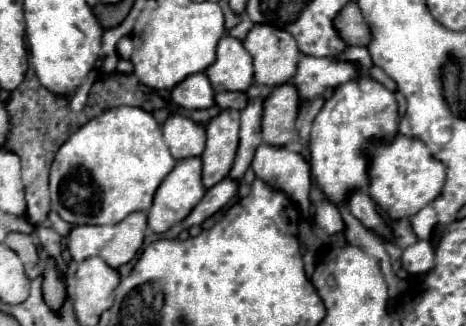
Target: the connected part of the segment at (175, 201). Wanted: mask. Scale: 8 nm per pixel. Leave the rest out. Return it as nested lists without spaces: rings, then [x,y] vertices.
[[[200,157],[178,161],[154,195],[154,205],[148,213],[148,227],[154,233],[168,231],[172,225],[184,221],[202,197]]]

